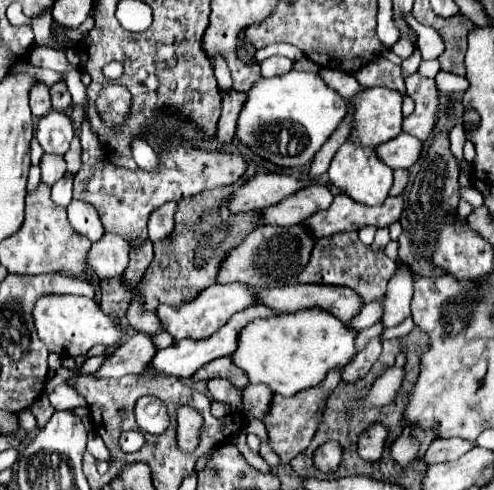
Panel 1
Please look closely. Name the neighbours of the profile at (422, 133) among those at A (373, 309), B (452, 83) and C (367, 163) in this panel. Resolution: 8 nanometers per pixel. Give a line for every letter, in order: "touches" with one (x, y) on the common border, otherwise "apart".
A: apart
B: touches (437, 86)
C: apart

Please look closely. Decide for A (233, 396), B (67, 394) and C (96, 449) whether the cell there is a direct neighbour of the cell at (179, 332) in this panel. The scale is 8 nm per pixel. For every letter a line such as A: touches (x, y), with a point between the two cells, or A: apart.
A: apart
B: apart
C: apart

